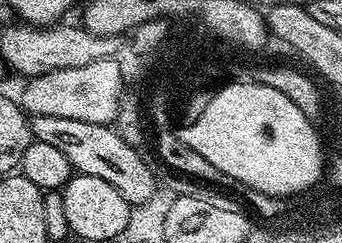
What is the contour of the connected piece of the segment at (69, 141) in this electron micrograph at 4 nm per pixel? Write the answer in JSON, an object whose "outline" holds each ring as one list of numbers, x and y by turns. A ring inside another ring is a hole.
{"outline":[[33,115,30,119,33,140,49,144,63,152,72,166,73,172,102,177,102,181,110,181,118,193,130,205,149,201,158,190,156,179,143,159,141,152,132,148,123,140,115,126,90,121,74,121,70,117,54,117,53,115]]}

